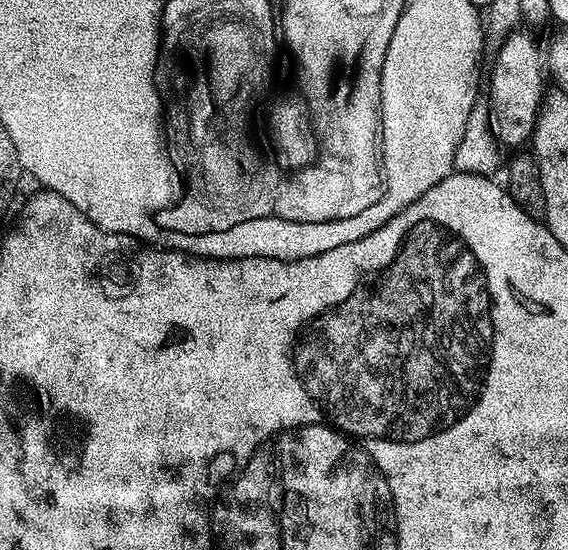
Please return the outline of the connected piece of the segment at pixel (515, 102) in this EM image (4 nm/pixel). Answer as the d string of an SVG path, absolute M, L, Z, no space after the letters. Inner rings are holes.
M518 30L500 43L501 50L493 62L493 73L489 76L489 97L491 120L495 132L502 141L514 136L517 140L528 141L533 135L533 124L537 121L537 105L543 95L541 88L541 62L533 46L530 33ZM505 139L505 140L504 140Z

